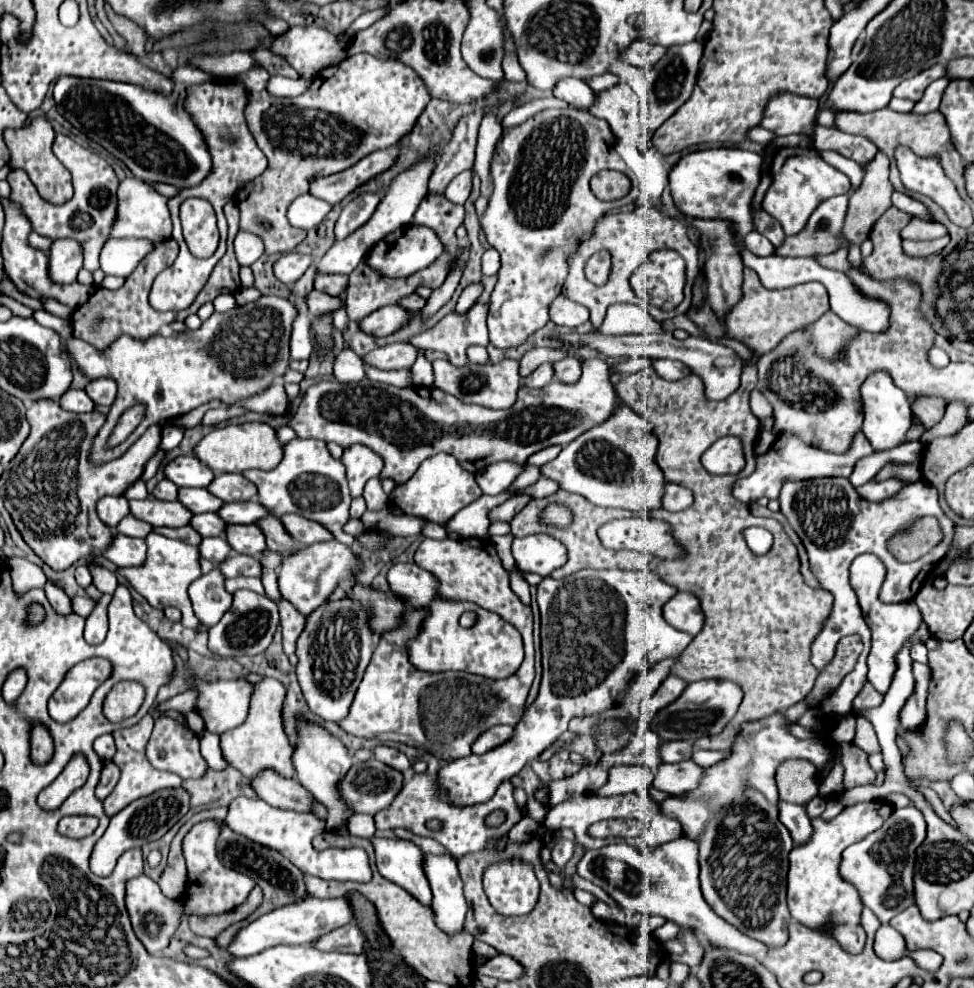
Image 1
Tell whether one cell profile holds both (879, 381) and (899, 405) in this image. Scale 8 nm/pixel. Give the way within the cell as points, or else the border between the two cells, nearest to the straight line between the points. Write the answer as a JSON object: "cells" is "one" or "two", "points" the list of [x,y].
{"cells":"one","points":[[891,393]]}

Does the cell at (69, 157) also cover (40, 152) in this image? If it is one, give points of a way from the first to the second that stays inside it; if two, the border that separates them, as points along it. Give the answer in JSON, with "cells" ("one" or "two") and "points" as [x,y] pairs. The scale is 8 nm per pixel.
{"cells":"two","points":[[73,197],[74,184],[72,181],[71,173],[60,163],[60,160],[52,153],[51,150],[55,139],[55,134],[57,132]]}

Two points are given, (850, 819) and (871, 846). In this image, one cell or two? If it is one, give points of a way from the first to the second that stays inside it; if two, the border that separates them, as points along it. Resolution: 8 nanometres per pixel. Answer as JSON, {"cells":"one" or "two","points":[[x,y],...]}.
{"cells":"two","points":[[839,869],[842,853],[849,846],[870,836],[870,833],[881,829],[886,819],[893,813],[893,809]]}

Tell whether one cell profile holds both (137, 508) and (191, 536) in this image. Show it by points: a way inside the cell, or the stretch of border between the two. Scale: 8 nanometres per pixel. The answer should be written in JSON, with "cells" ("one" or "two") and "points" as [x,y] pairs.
{"cells":"two","points":[[153,528],[159,526],[164,526],[167,528],[178,528],[189,525]]}

